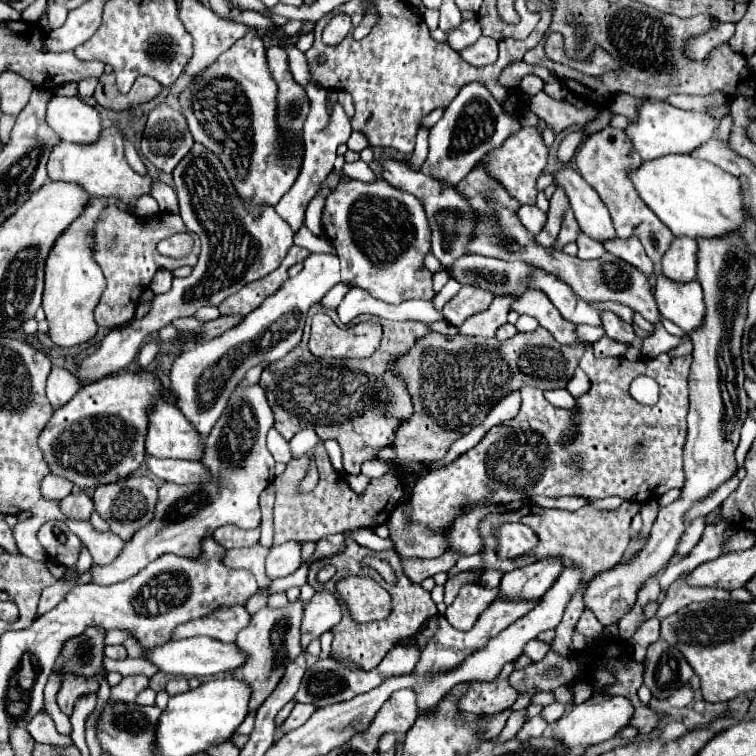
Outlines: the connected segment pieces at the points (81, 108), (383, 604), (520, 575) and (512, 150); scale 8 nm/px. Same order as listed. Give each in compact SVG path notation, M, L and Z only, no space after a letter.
M53 96L47 106L47 122L61 140L73 144L93 144L103 130L99 112L79 98Z
M345 578L337 584L341 598L347 602L353 620L357 622L371 622L383 620L391 612L391 598L389 592L383 590L371 578Z
M559 556L543 558L541 562L515 568L503 576L499 596L525 598L525 600L541 598L555 584L561 572L563 572L563 562Z
M523 126L517 136L509 138L501 150L493 150L485 156L487 172L491 178L497 178L521 204L535 204L537 198L537 178L545 170L549 148L543 144L541 134L533 126Z

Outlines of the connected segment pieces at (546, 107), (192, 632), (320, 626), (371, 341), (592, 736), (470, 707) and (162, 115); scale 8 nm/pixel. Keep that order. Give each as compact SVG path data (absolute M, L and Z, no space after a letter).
M539 92L531 98L531 112L543 118L555 134L565 130L567 126L575 126L575 124L585 126L597 116L597 110L593 106L577 108L577 106L571 106L569 102L553 100L545 92Z
M233 606L225 610L215 610L213 614L185 622L185 626L177 626L173 640L193 638L193 636L209 636L221 642L235 642L237 632L249 624L251 616L243 606Z
M315 592L311 602L305 606L303 626L301 626L301 646L303 650L323 632L331 630L341 622L339 598L331 592Z
M327 314L313 316L309 350L315 356L365 358L371 356L381 342L383 326L379 320L365 320L349 328L339 328Z
M595 694L587 702L575 706L569 714L565 714L561 720L557 720L557 726L553 728L553 734L557 738L565 740L565 746L573 752L581 752L587 746L599 744L607 738L617 736L633 718L633 706L625 696L609 696L609 694Z
M503 678L503 680L469 686L465 696L457 702L457 708L483 716L507 710L513 706L515 700L517 700L517 690L511 688L507 678Z
M167 104L155 106L143 130L141 152L163 172L171 172L193 148L193 136L187 128L185 116Z

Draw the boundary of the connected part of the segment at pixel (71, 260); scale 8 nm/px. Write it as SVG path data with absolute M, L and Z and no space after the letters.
M91 198L89 206L77 218L67 234L61 234L57 246L53 246L47 266L45 266L45 292L43 292L43 310L49 322L49 336L61 348L71 348L93 340L97 334L97 324L93 310L99 304L99 298L105 290L105 278L101 268L93 262L93 250L89 250L89 230L93 230L99 214L105 204L99 198Z

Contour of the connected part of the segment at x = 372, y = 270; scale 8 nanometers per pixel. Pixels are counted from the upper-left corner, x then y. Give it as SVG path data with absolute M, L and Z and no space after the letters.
M383 178L373 182L343 182L335 188L335 192L327 196L327 204L323 210L323 230L337 250L337 256L341 260L341 280L345 284L359 286L367 290L373 298L379 298L389 304L401 304L411 298L433 300L435 292L431 272L423 268L423 256L431 250L429 222L425 216L423 202L417 200L413 194L389 186Z

